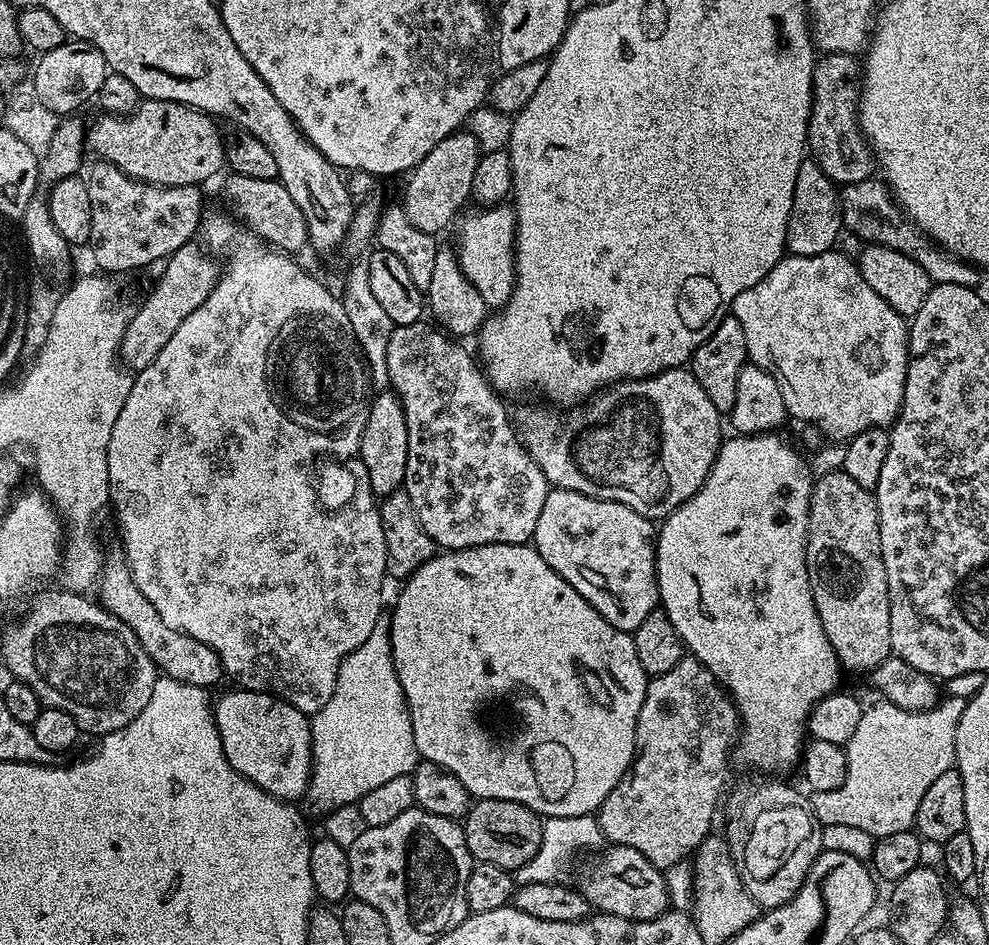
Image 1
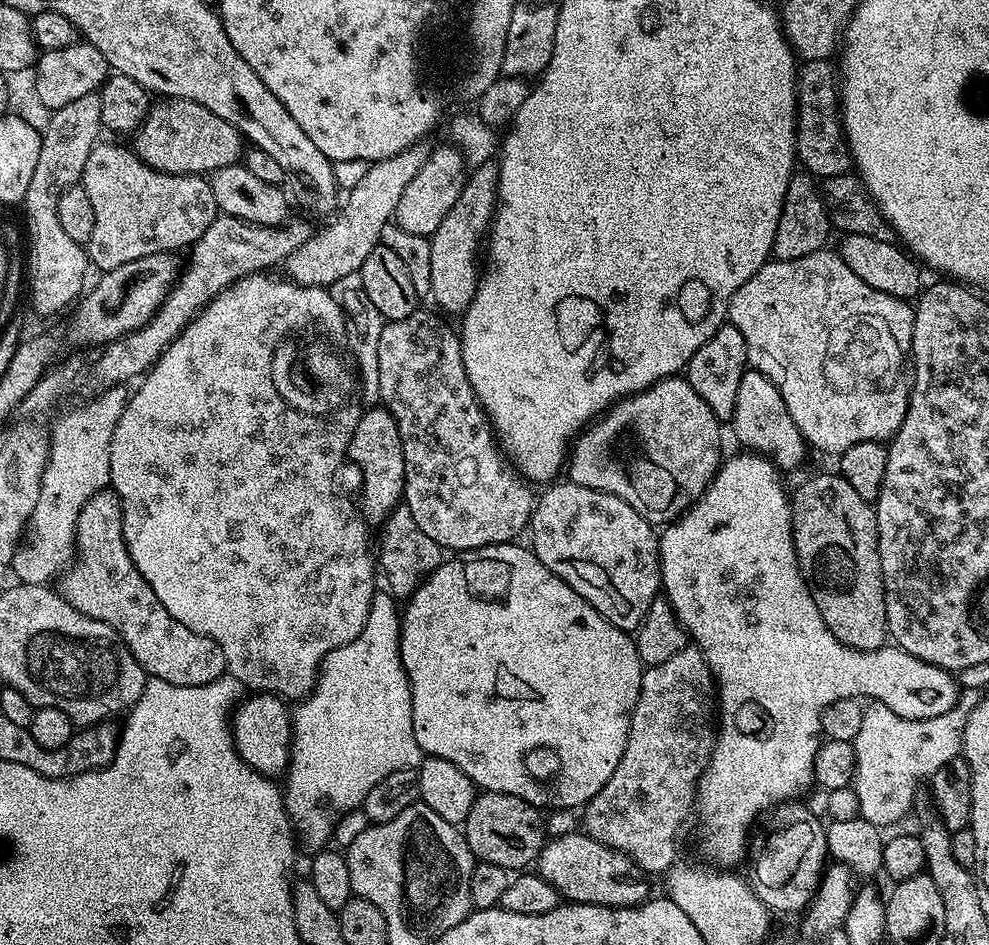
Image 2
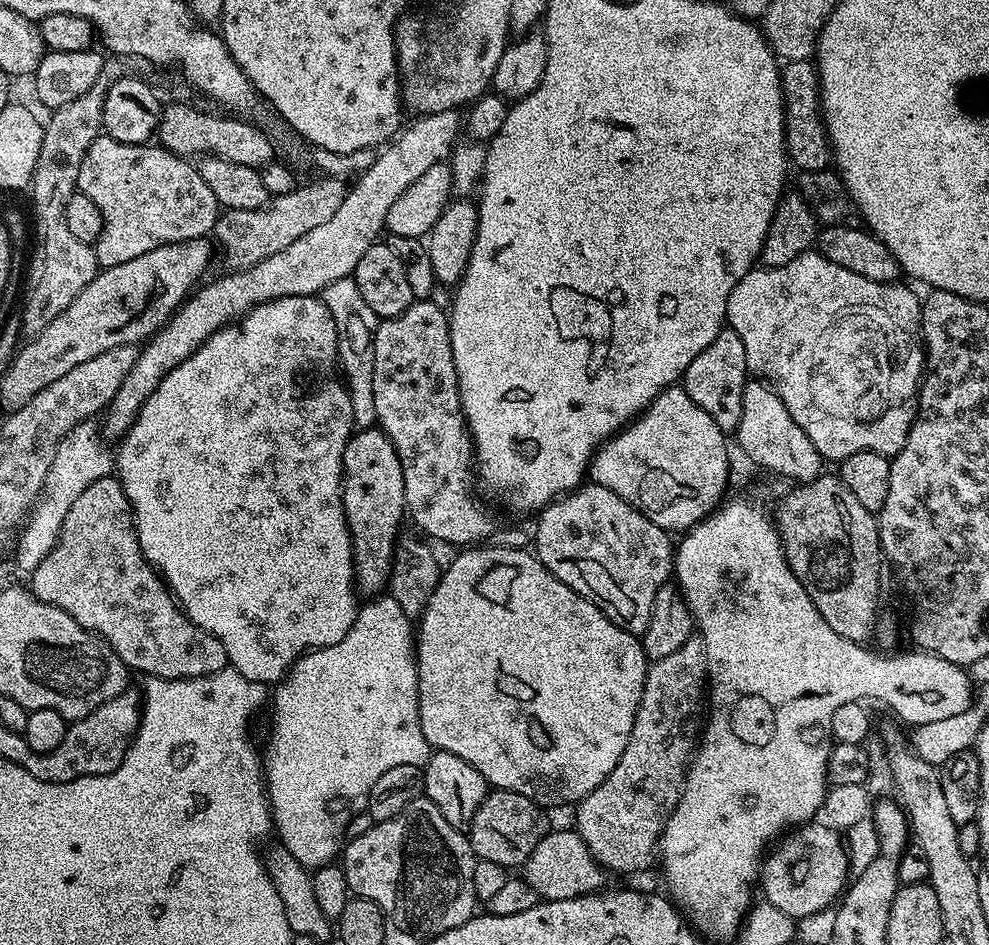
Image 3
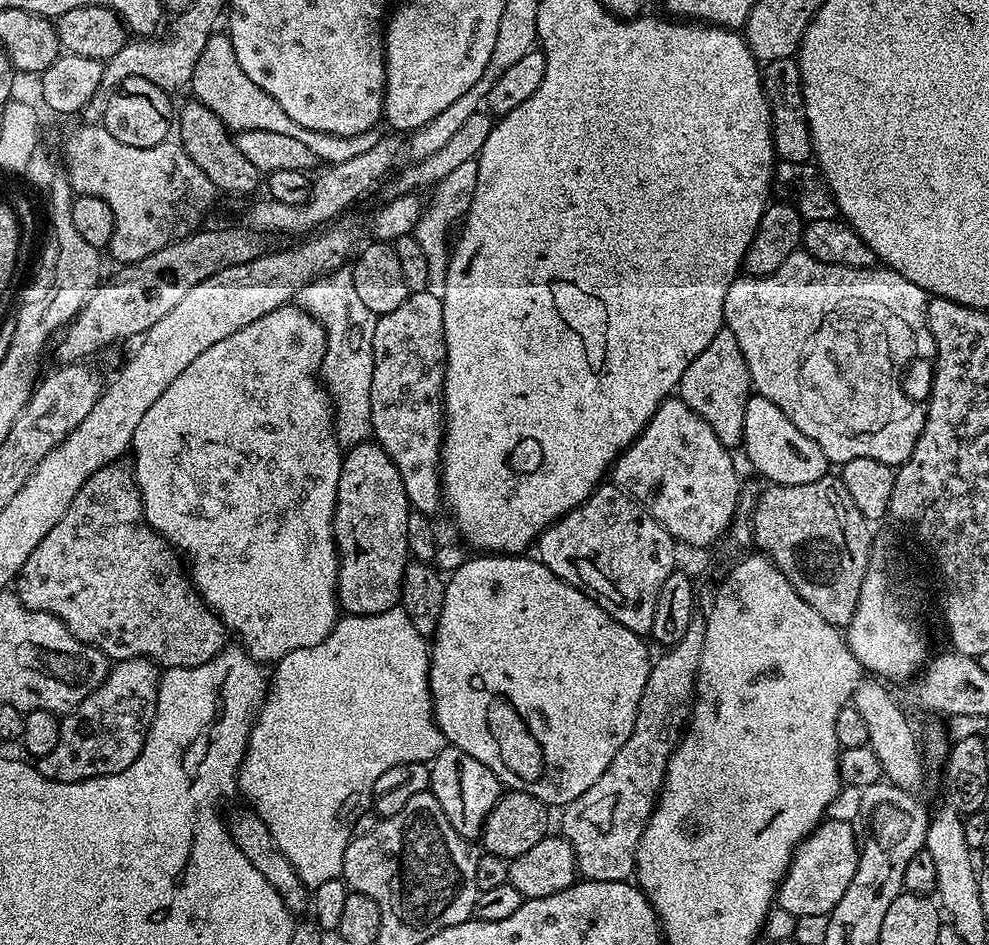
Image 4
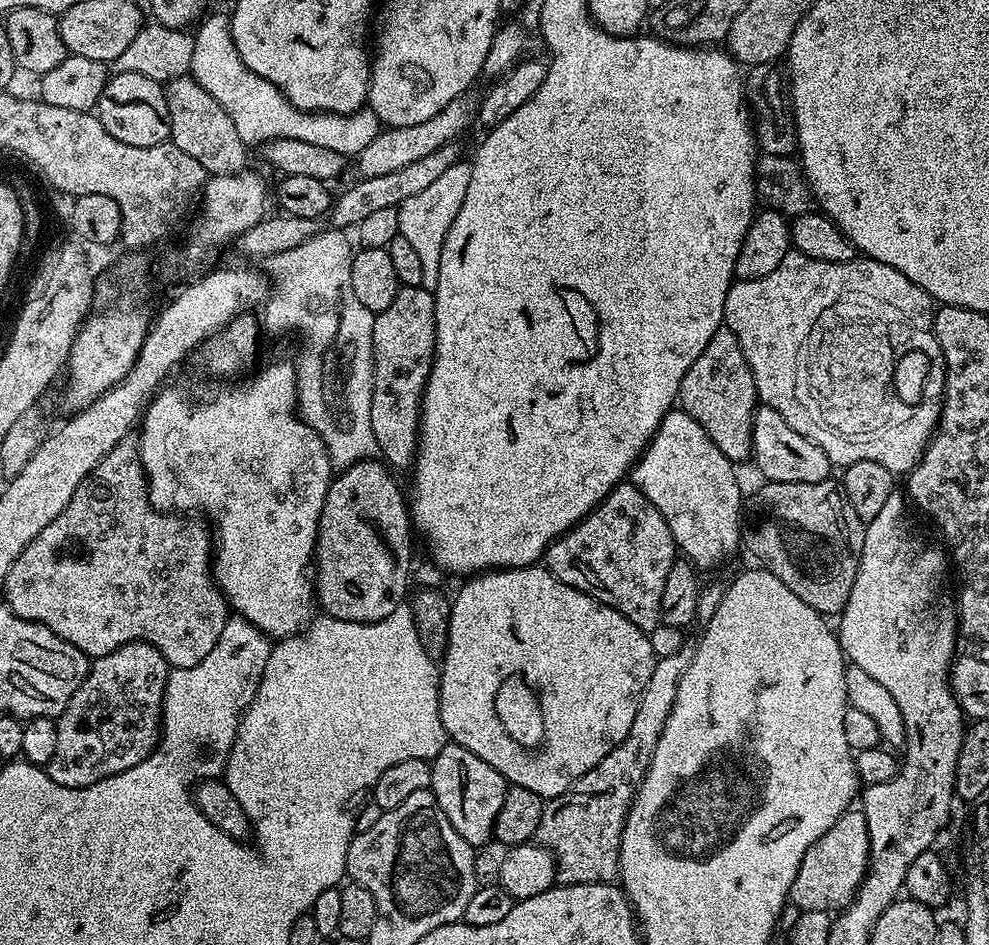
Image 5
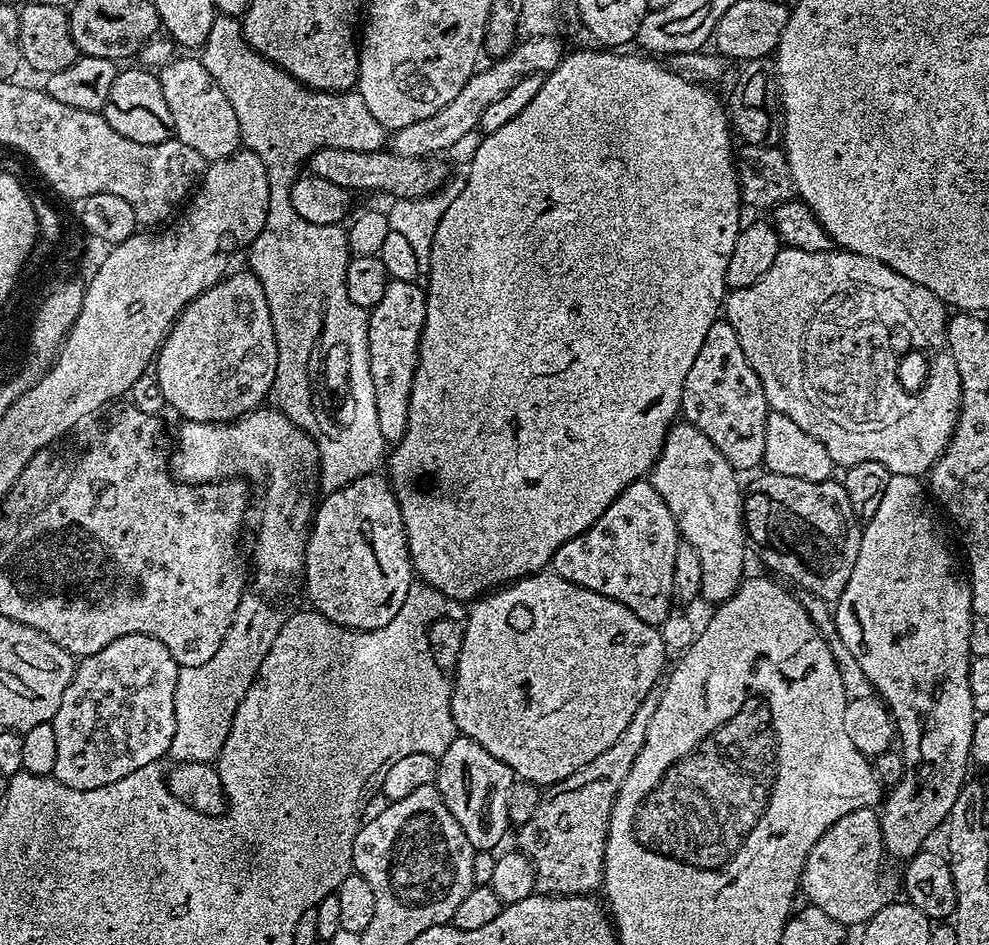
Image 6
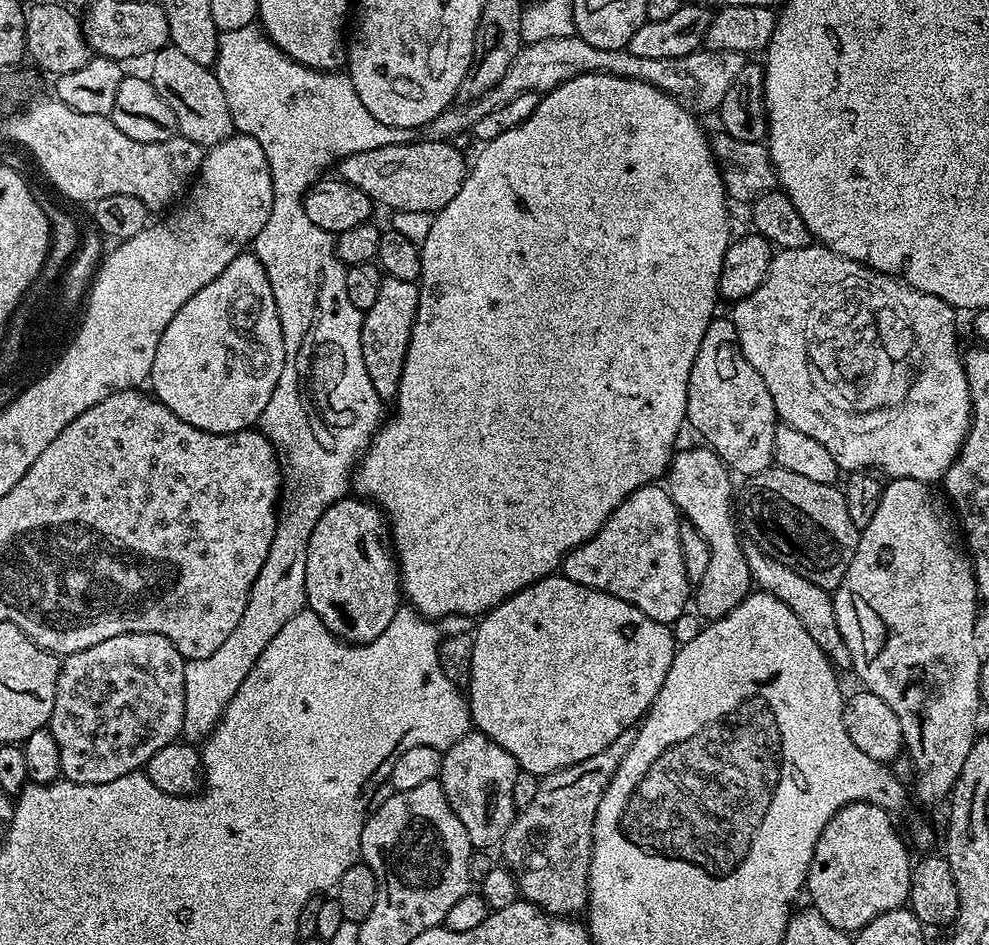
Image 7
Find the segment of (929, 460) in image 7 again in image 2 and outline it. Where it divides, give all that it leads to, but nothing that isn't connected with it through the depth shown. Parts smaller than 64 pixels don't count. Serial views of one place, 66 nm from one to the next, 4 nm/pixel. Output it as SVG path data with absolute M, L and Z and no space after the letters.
M821 250L814 254L806 254L806 258L794 258L793 260L769 259L768 263L763 264L758 270L758 274L754 274L754 278L742 282L742 286L738 286L738 290L734 290L728 303L727 323L736 327L738 334L742 334L742 338L746 342L748 368L766 374L766 378L770 378L770 382L774 382L774 386L778 386L778 390L786 402L786 410L790 410L790 418L794 418L794 426L798 426L805 441L811 447L813 444L820 452L839 454L858 442L891 441L906 418L908 403L904 401L904 392L910 388L910 380L906 375L905 368L900 364L900 354L892 348L892 344L888 344L888 356L876 356L876 364L852 364L852 356L848 356L848 316L852 316L852 296L856 296L856 308L864 308L864 312L868 312L868 316L900 316L900 300L866 286L866 282L862 282L862 278L858 278L858 274L854 274L850 270L850 266L846 266L839 251L828 251Z

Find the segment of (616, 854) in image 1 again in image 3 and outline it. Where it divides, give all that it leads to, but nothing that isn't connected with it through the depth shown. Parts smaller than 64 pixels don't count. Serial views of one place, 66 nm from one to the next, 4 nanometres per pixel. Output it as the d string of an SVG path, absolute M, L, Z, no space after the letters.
M549 831L548 835L534 846L534 854L526 858L522 865L522 879L531 886L541 901L565 900L566 898L578 898L589 896L591 892L601 891L605 887L605 869L590 854L586 842L582 842L579 832Z

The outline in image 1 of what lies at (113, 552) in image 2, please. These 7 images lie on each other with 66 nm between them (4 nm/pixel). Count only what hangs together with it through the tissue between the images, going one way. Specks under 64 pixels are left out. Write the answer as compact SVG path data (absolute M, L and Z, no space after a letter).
M116 554L113 560L112 557L105 559L104 569L100 571L99 588L99 603L103 604L110 614L114 614L114 618L126 622L126 626L130 626L130 630L134 630L142 650L146 650L146 654L150 654L157 669L167 679L208 690L211 689L211 684L219 682L220 676L225 675L218 654L214 654L214 650L210 650L210 646L206 646L178 630L170 630L170 626L166 626L166 622L162 622L162 618L158 618L158 610L154 610L154 606L150 606L150 602L146 602L142 590L138 590L138 586L134 586L134 578L130 574L128 563L124 561L123 555Z

